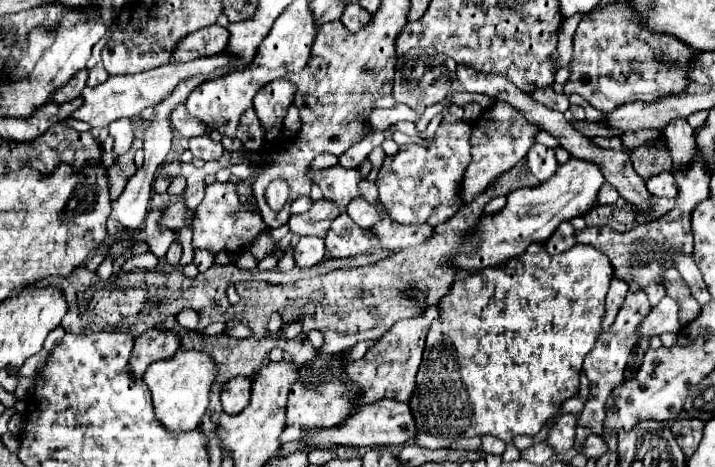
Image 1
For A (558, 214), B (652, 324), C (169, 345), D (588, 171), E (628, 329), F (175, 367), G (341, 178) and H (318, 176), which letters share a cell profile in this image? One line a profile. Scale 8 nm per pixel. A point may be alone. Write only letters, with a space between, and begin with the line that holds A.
A D
B
C
E
F
G H

